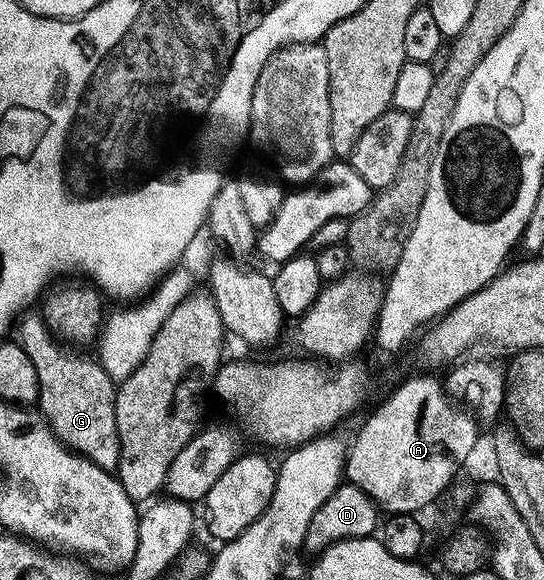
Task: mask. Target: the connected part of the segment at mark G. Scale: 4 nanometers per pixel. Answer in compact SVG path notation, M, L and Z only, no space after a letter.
M32 312L21 316L16 337L37 372L39 412L51 423L56 437L64 445L90 458L96 466L115 470L121 453L116 417L117 384L101 363L64 346L47 328L41 314Z

